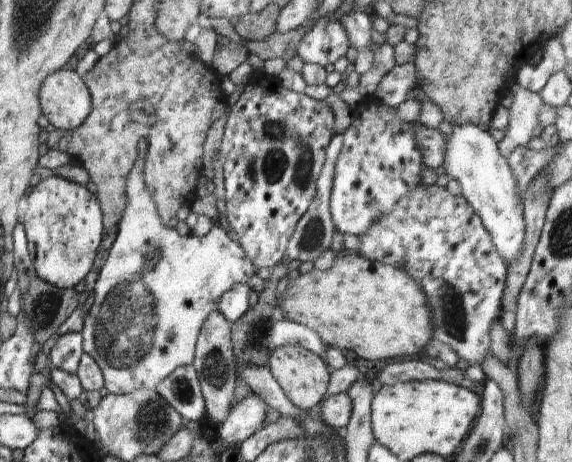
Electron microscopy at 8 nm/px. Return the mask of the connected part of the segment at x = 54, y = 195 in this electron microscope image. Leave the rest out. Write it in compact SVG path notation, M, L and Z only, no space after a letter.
M63 177L41 180L29 193L29 207L23 217L27 244L38 279L56 288L74 288L93 267L103 239L103 213L99 201L86 187Z

